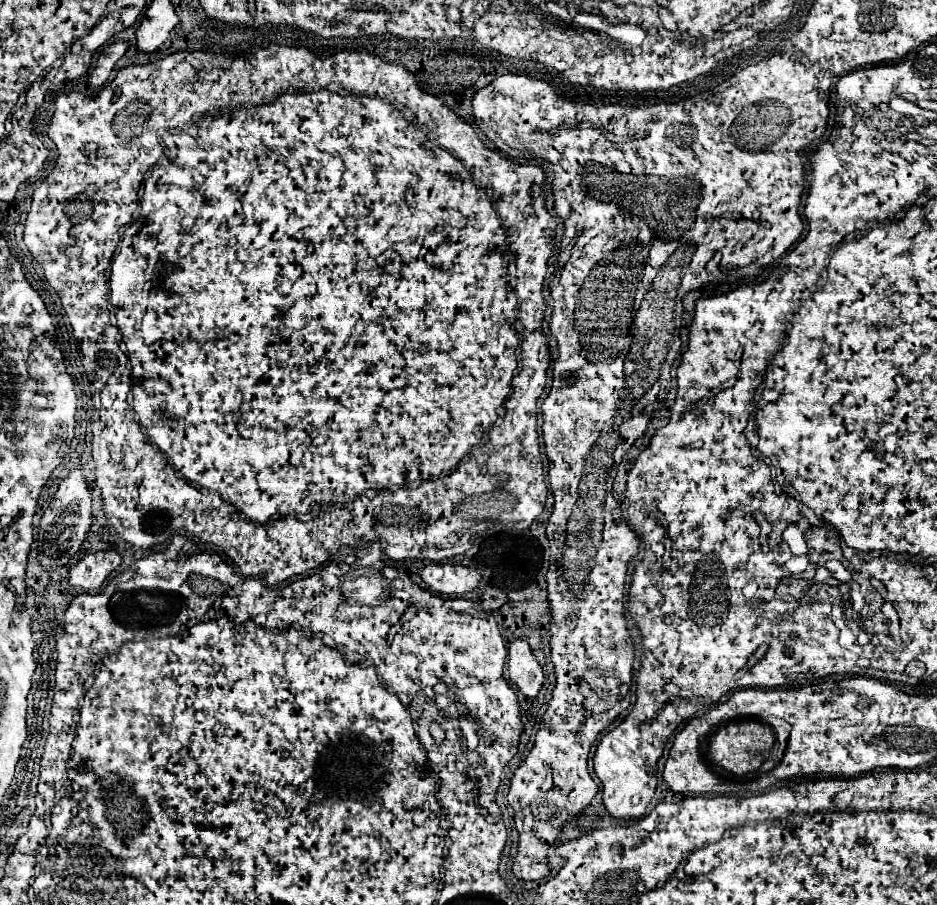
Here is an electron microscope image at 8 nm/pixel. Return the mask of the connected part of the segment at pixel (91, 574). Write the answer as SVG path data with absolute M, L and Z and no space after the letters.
M114 549L98 551L84 555L74 567L68 571L68 583L80 589L100 589L102 583L108 579L108 575L122 563L120 555Z

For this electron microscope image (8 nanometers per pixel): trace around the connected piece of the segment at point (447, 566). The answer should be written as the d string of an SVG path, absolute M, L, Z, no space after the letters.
M430 563L422 569L420 577L432 593L446 597L464 595L480 581L480 573L476 569L458 563Z

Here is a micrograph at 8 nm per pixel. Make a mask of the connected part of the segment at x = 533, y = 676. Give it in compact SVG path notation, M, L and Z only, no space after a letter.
M514 641L508 647L508 677L510 683L526 697L536 697L544 675L542 667L534 659L530 645L526 641Z

